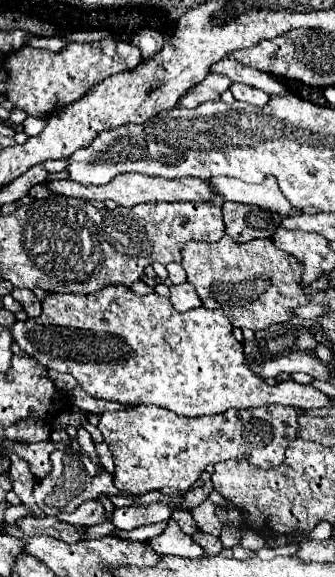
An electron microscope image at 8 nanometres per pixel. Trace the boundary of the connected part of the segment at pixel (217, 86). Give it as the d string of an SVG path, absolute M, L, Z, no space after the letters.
M210 72L200 84L196 84L190 92L186 92L186 96L182 96L182 100L178 100L178 106L194 108L208 100L220 100L220 94L224 90L228 90L230 84L232 82L226 76L218 76L218 74Z

